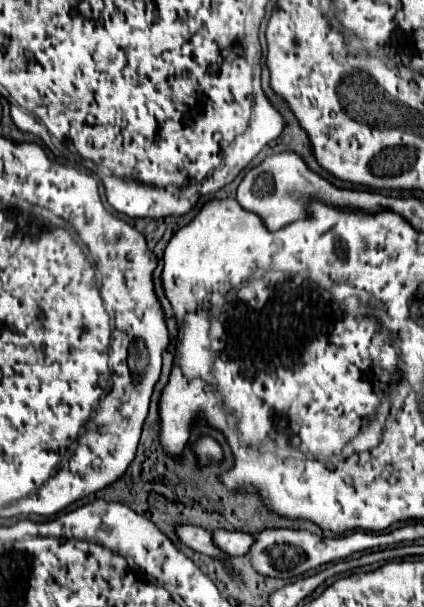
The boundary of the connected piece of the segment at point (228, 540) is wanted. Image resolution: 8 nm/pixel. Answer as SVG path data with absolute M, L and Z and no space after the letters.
M213 532L215 544L219 544L231 556L247 556L255 538L247 532Z

